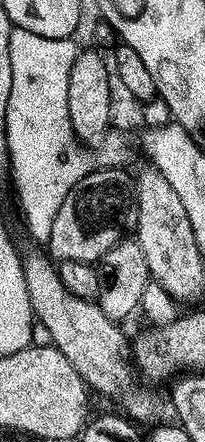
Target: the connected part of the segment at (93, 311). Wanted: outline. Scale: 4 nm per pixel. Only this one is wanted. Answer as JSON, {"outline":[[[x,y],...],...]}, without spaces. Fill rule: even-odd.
{"outline":[[[26,255],[23,260],[23,274],[27,282],[27,294],[31,298],[31,306],[33,307],[33,315],[36,323],[45,327],[45,332],[49,335],[48,343],[52,347],[57,348],[63,354],[71,366],[75,366],[75,370],[90,389],[102,392],[105,396],[125,396],[125,408],[130,420],[138,425],[145,426],[148,420],[153,420],[157,416],[157,400],[145,388],[132,388],[133,372],[135,376],[135,366],[131,361],[131,344],[125,340],[125,332],[118,321],[107,318],[107,314],[103,314],[103,310],[98,304],[91,300],[84,300],[75,294],[71,294],[71,290],[67,290],[61,281],[61,273],[58,265],[54,263],[48,255],[29,256]]]}

